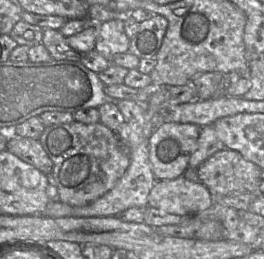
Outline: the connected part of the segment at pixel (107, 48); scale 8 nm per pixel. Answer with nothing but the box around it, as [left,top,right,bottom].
[95,17,130,61]

